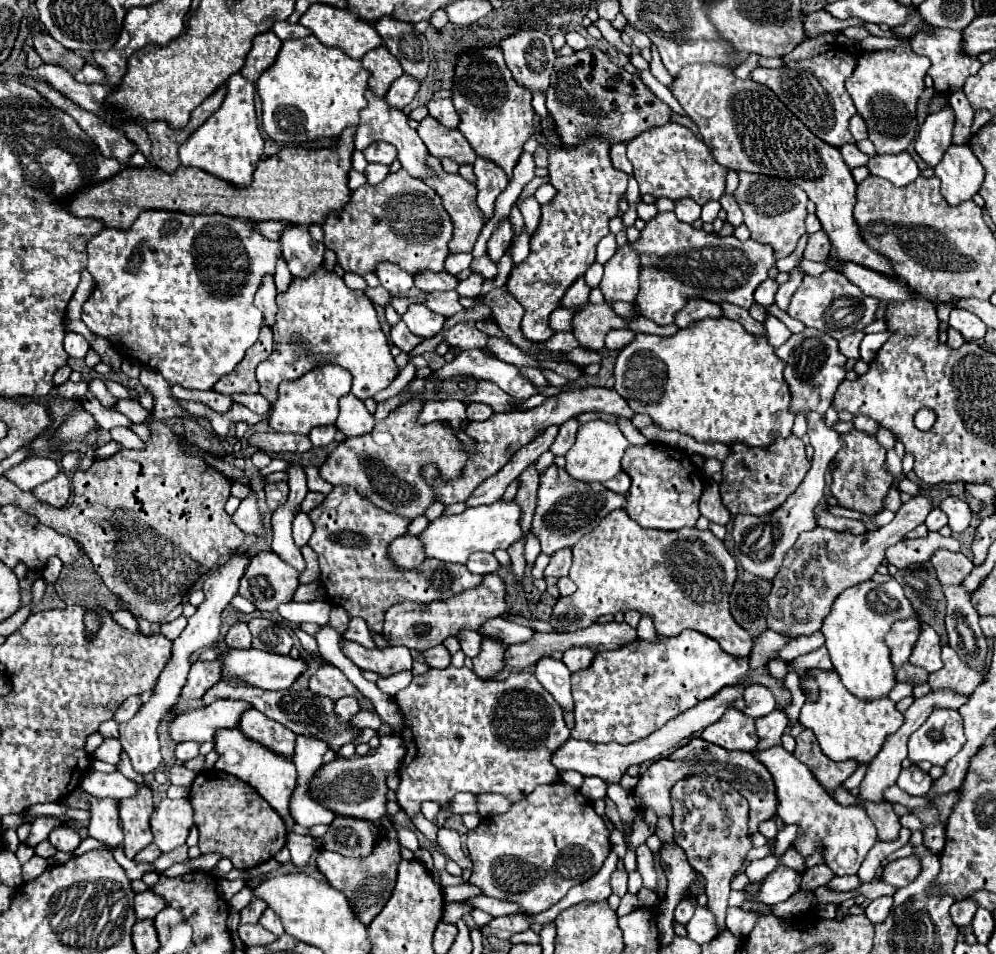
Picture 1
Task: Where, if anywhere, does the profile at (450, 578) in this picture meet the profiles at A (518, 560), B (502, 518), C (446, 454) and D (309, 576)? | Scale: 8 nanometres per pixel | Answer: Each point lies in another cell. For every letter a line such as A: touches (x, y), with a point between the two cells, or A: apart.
A: apart
B: touches (444, 561)
C: touches (371, 501)
D: touches (316, 558)

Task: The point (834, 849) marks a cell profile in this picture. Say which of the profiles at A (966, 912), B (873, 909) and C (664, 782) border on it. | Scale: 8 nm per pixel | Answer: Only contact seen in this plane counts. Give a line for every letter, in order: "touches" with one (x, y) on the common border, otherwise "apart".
A: apart
B: apart
C: touches (772, 779)

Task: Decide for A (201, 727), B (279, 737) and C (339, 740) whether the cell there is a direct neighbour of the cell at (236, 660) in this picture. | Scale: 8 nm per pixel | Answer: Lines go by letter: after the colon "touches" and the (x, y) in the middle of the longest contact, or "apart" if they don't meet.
A: apart
B: apart
C: touches (253, 685)

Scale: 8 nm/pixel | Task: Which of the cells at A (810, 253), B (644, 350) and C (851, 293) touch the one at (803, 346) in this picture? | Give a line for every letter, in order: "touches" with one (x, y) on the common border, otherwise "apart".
A: apart
B: touches (785, 381)
C: touches (823, 332)

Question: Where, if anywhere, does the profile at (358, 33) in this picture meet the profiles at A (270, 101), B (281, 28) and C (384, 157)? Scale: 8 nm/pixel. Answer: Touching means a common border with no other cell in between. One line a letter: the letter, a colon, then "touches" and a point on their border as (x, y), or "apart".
A: touches (335, 47)
B: touches (305, 26)
C: apart

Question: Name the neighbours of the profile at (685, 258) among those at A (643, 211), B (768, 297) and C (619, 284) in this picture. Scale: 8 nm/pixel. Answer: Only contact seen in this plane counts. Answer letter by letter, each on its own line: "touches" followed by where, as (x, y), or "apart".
A: touches (652, 217)
B: touches (757, 288)
C: touches (639, 270)

